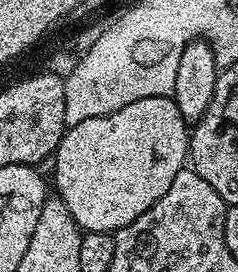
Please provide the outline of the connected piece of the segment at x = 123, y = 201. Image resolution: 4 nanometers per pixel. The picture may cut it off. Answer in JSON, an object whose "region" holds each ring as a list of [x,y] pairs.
{"region":[[[171,96],[138,98],[138,102],[130,102],[114,114],[86,118],[86,122],[73,124],[65,131],[55,150],[54,177],[60,191],[57,192],[59,199],[66,202],[70,214],[84,232],[115,233],[116,229],[134,222],[138,214],[150,210],[150,206],[170,190],[170,182],[174,182],[189,159],[189,139],[189,125],[182,114],[178,114],[178,106]]]}

